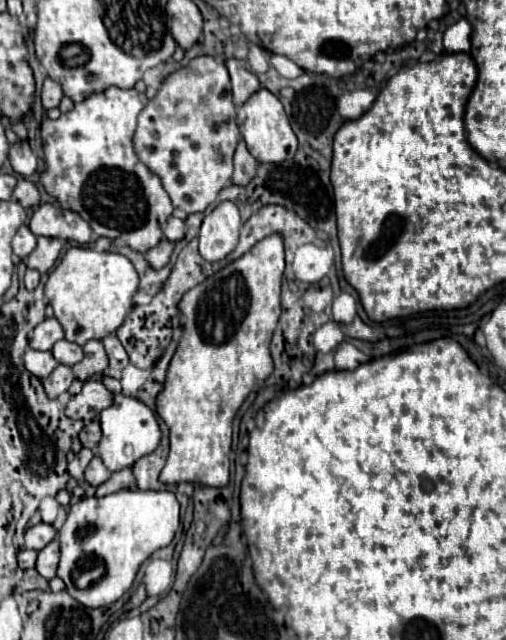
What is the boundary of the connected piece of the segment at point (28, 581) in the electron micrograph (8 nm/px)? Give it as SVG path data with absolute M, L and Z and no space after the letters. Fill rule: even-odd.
M26 569L20 587L22 589L42 589L42 591L46 591L48 589L48 581L36 569Z

